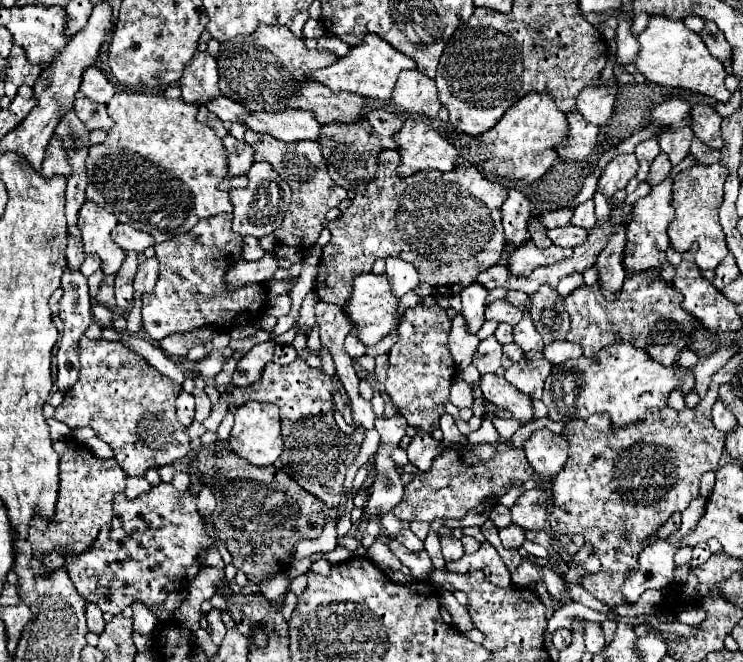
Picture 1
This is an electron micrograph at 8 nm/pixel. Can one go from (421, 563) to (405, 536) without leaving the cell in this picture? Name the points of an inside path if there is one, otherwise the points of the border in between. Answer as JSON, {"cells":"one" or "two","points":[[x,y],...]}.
{"cells":"two","points":[[394,538],[395,540],[397,540],[397,542],[400,542],[404,547],[407,547],[409,550],[412,550],[413,552],[420,552],[424,549]]}

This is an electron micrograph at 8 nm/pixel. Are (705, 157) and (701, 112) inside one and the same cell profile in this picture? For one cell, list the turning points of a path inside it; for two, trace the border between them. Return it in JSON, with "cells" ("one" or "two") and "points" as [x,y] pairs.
{"cells":"two","points":[[694,137],[697,137],[699,138],[699,140],[705,142],[705,144],[707,144],[709,148],[714,148],[720,151]]}

